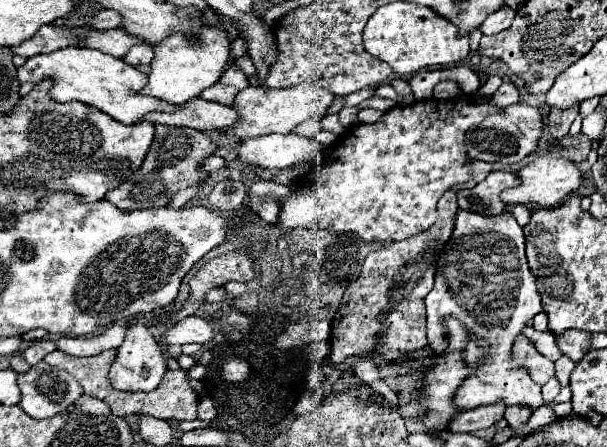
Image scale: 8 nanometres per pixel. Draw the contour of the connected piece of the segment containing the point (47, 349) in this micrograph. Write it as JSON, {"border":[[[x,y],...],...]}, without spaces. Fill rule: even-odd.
{"border":[[[42,339],[42,341],[38,341],[38,343],[32,343],[30,347],[26,347],[24,351],[22,351],[22,357],[26,359],[26,363],[30,363],[30,365],[36,365],[38,361],[42,361],[48,353],[52,353],[56,349],[56,343],[54,341],[50,341],[50,339]]]}

